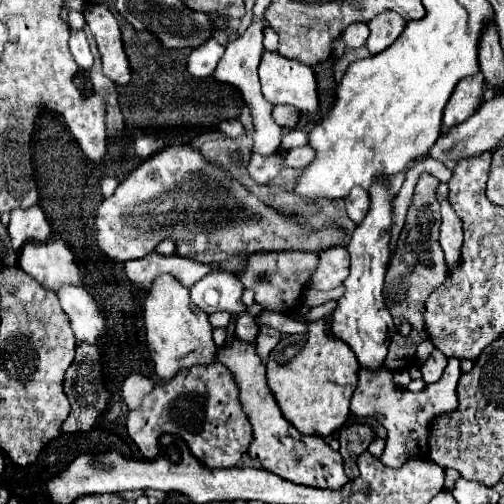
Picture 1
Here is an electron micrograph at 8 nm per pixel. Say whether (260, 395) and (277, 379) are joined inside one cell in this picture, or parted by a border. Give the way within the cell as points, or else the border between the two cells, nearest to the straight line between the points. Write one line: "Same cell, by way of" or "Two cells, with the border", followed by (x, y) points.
Two cells, with the border (265, 361), (267, 385), (276, 397), (276, 402), (278, 402), (284, 418), (302, 434), (323, 436), (328, 439)

